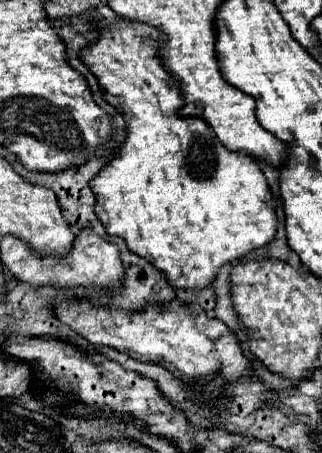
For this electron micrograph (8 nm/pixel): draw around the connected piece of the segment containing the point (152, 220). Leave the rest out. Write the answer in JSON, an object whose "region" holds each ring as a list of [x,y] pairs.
{"region":[[[103,19],[99,25],[99,31],[101,31],[101,37],[91,43],[83,53],[83,61],[87,63],[87,67],[93,71],[93,75],[97,77],[99,81],[99,87],[103,89],[105,93],[105,99],[109,105],[117,107],[123,117],[125,117],[125,123],[127,123],[127,141],[125,145],[117,151],[117,157],[99,173],[95,175],[95,179],[91,179],[91,189],[93,193],[97,195],[97,203],[95,203],[95,213],[99,217],[99,221],[105,225],[105,231],[109,235],[117,235],[121,237],[129,251],[133,251],[135,255],[139,257],[145,257],[149,259],[163,275],[165,279],[169,279],[169,285],[173,289],[185,289],[185,291],[201,291],[209,285],[213,285],[213,279],[217,275],[217,271],[231,263],[233,259],[239,259],[247,253],[251,253],[253,249],[261,249],[265,245],[269,245],[273,239],[275,239],[275,231],[277,231],[277,213],[275,213],[275,207],[271,203],[275,203],[271,191],[269,191],[269,185],[267,185],[267,179],[261,171],[261,167],[257,163],[253,163],[253,159],[247,155],[247,153],[233,153],[229,149],[225,149],[221,145],[221,141],[217,139],[215,131],[209,127],[209,123],[201,121],[201,119],[195,119],[195,117],[179,117],[177,115],[177,109],[183,105],[183,99],[179,95],[179,83],[163,69],[163,63],[159,59],[159,53],[157,53],[157,41],[161,39],[161,33],[149,25],[143,25],[143,23],[135,23],[135,21],[127,21],[127,19]]]}

